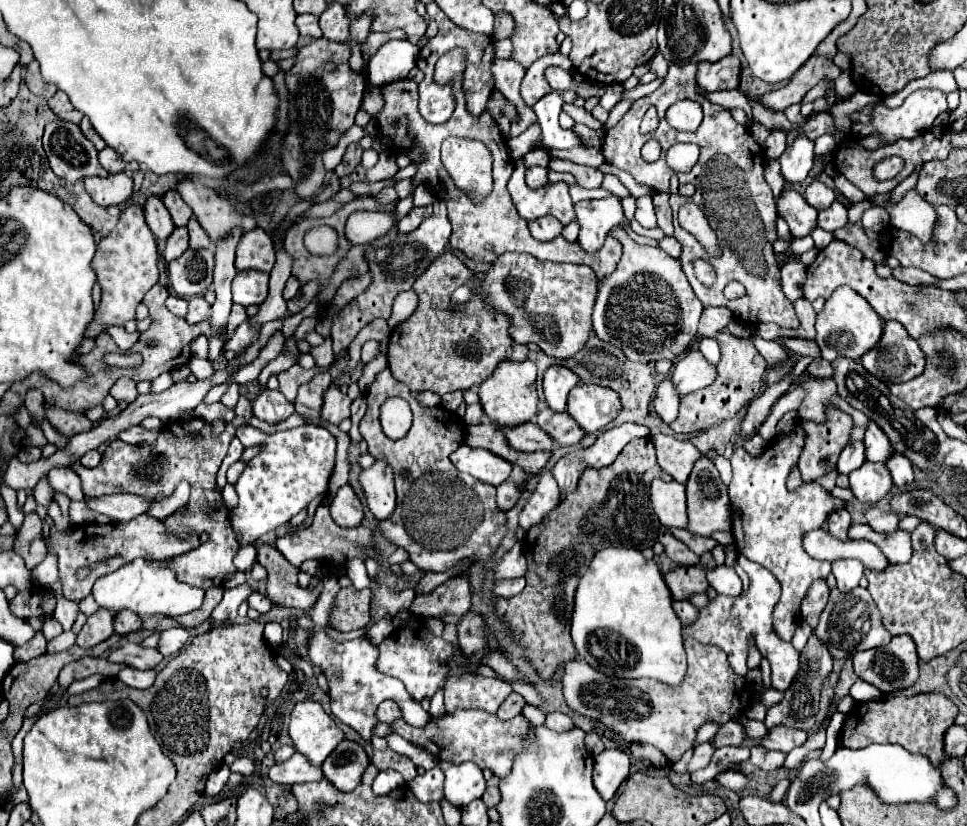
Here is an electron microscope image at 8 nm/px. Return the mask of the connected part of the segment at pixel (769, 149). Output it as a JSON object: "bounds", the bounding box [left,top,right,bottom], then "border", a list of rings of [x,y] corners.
{"bounds":[763,131,787,159],"border":[[[775,131],[775,133],[771,133],[771,135],[765,139],[763,149],[765,149],[765,153],[767,153],[769,159],[779,159],[779,157],[781,157],[781,153],[785,151],[785,137],[787,137],[787,133]]]}

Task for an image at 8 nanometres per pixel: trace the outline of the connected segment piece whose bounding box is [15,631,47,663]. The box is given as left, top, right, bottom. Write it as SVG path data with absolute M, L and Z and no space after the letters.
M37 631L31 641L27 641L25 645L21 645L21 647L15 649L15 661L27 663L27 661L43 655L45 653L45 645L47 645L47 639L45 639L43 631Z

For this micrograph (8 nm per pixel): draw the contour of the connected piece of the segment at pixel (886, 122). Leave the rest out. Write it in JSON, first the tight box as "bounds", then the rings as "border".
{"bounds":[853,89,947,143],"border":[[[921,89],[921,91],[911,93],[905,99],[905,103],[901,107],[897,107],[897,109],[887,109],[883,105],[883,101],[879,101],[875,105],[875,109],[873,109],[873,123],[869,123],[869,125],[855,123],[853,125],[853,133],[857,133],[859,137],[867,137],[871,133],[879,133],[885,139],[885,143],[893,143],[897,139],[913,139],[919,133],[927,131],[933,125],[933,121],[937,119],[937,115],[943,113],[943,111],[947,111],[945,95],[941,91],[935,91],[935,89]]]}

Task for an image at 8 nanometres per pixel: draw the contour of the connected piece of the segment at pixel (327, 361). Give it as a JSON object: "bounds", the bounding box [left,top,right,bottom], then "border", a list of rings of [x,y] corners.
{"bounds":[311,339,335,367],"border":[[[327,339],[321,347],[313,347],[313,349],[311,349],[311,355],[315,357],[315,361],[317,361],[319,367],[329,367],[329,365],[333,365],[335,355],[333,355],[333,349],[331,349],[331,339]]]}

